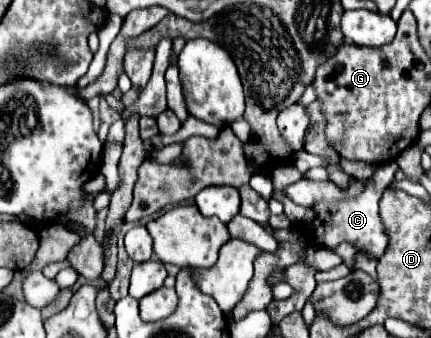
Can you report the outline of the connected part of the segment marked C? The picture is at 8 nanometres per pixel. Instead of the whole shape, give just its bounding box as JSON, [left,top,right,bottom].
[304,160,398,258]

